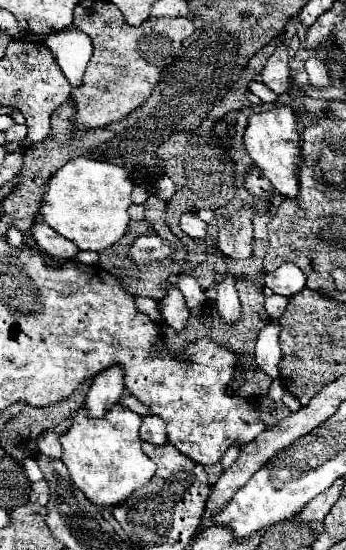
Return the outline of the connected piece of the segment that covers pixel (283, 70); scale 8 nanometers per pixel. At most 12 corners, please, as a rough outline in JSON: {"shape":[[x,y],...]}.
{"shape":[[285,46],[267,60],[259,76],[275,94],[289,90],[291,68]]}

